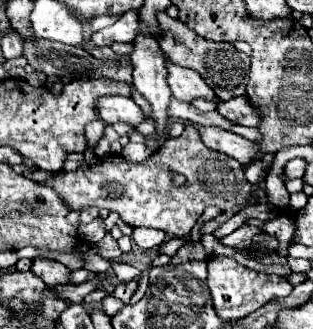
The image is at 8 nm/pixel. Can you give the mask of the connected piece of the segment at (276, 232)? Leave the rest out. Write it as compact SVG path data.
M282 215L282 217L278 217L278 219L268 221L262 229L264 229L266 233L278 237L278 241L280 241L278 253L286 253L286 251L288 251L288 241L290 241L294 229L296 229L296 223L294 223L294 219Z

